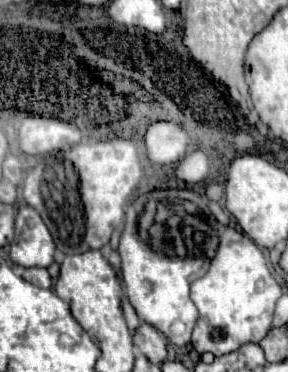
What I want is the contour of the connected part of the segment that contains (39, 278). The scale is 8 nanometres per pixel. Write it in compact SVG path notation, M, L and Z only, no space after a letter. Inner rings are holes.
M26 268L24 274L22 274L24 280L28 280L30 284L36 284L40 288L50 288L52 282L50 282L50 276L44 268Z

